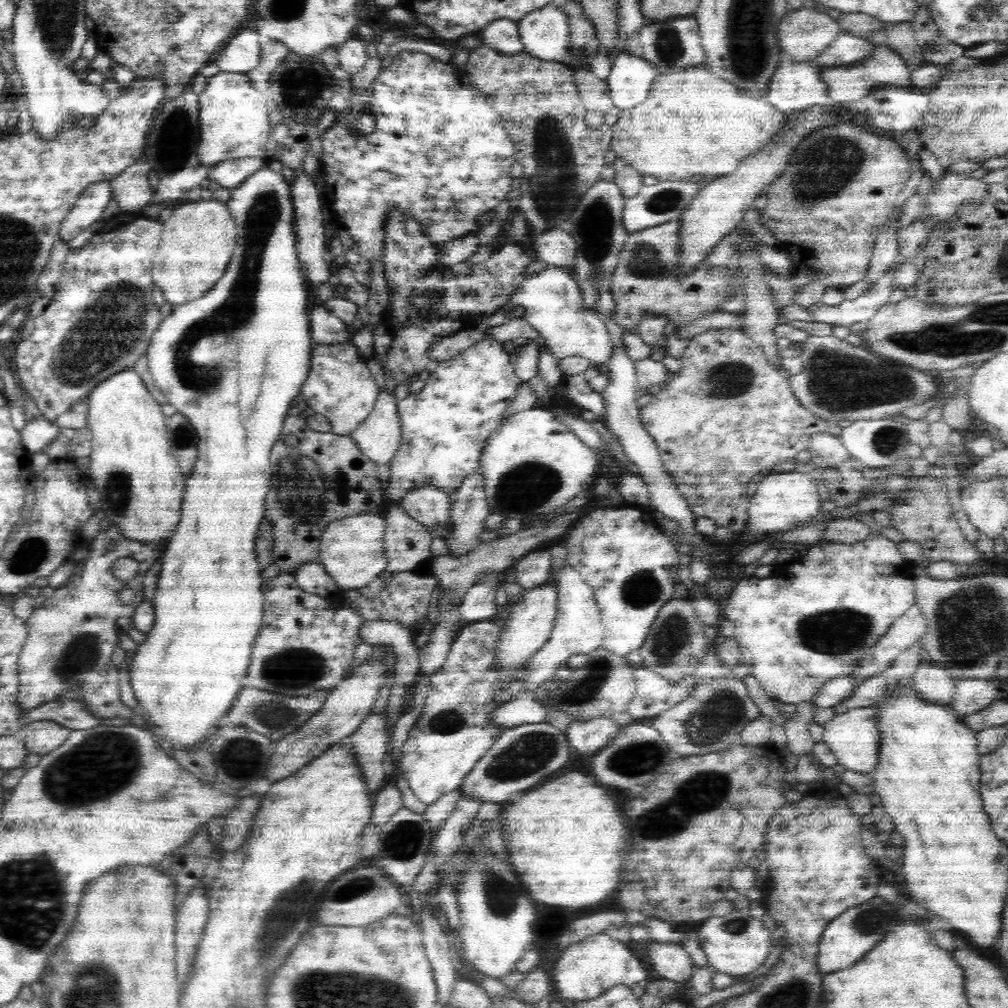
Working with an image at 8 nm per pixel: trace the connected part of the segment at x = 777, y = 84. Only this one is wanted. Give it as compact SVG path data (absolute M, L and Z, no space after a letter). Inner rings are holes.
M782 59L765 92L767 102L786 114L832 105L828 87L822 83L819 74L820 68L813 63Z

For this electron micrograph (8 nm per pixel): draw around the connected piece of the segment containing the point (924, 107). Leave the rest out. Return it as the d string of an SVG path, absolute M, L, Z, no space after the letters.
M876 87L856 107L868 111L869 122L880 130L904 132L914 128L930 108L928 94L906 87Z

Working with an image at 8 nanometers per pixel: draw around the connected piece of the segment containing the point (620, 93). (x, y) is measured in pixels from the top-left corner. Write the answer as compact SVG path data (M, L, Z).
M638 51L619 54L612 62L606 82L614 107L622 112L644 103L658 76L654 65L642 59Z

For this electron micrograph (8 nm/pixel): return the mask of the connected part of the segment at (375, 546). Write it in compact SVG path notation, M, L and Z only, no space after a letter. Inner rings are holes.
M361 513L332 522L322 534L320 557L339 589L359 590L379 577L388 566L384 534L386 522L377 513Z

